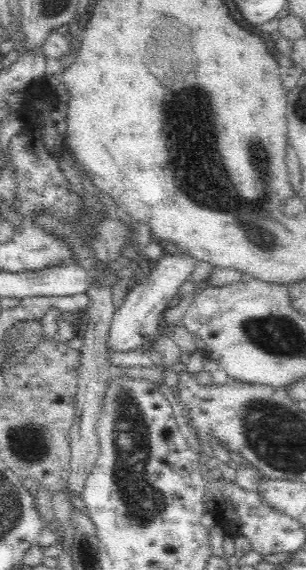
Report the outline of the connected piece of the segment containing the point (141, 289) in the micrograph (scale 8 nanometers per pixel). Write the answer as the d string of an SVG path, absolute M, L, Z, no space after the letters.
M180 250L177 254L163 253L161 257L155 261L156 265L150 265L150 272L139 283L133 282L128 289L128 294L124 297L123 304L115 310L110 325L109 339L107 342L108 352L110 349L117 353L137 350L141 345L151 345L154 339L160 334L162 323L159 317L167 309L169 301L176 301L176 295L179 287L191 277L197 261L187 252Z

